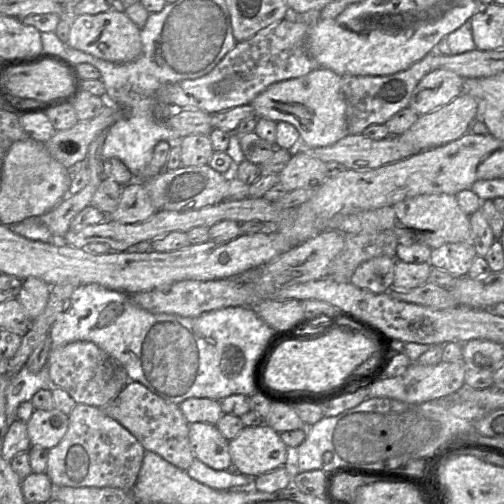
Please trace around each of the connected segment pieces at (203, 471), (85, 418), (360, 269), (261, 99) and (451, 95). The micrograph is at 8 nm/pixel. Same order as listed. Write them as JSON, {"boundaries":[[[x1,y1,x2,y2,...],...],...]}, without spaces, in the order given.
{"boundaries":[[[197,459,186,471,192,479,218,490,227,490,233,486,244,484,250,484,253,487,253,479,255,478,241,474,233,468,215,470]],[[76,403,69,414,66,434,48,452,46,475,54,486,132,490,137,482,145,452,142,444,103,409]],[[378,256,361,263,354,271,350,282,373,293,387,292,392,286,396,259]],[[318,67,306,75,273,83,250,104,257,117,265,117,275,122,285,121,295,126,300,134,300,147,303,148,330,146,349,134,341,76,327,68]],[[446,69,432,70,412,92,409,107,419,116,449,104,464,88,464,79]]]}

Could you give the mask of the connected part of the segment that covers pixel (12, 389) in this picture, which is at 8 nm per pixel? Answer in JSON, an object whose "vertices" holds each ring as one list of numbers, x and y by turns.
{"vertices":[[24,365,23,368,10,379,6,388,6,421,10,426,17,418,17,410,21,403,31,401,40,389,52,389,49,371,44,366,38,373,32,373]]}

